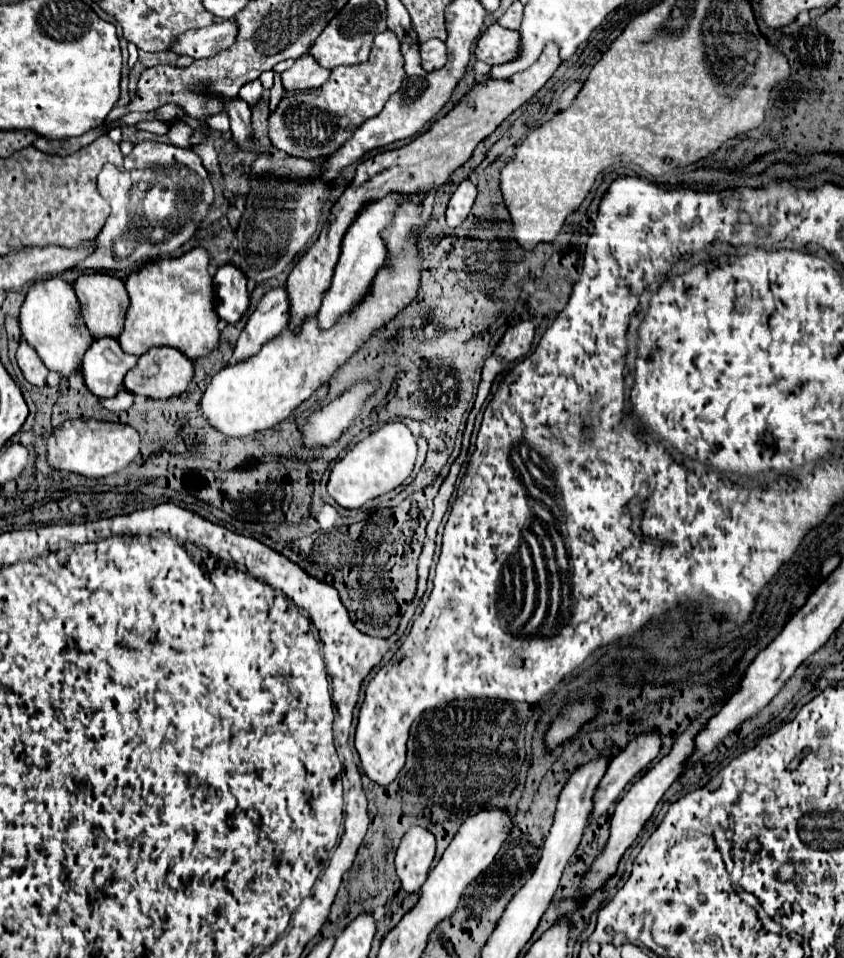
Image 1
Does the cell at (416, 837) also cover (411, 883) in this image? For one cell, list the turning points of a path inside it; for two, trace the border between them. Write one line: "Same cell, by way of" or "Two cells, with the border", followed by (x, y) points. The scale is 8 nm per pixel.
Same cell, by way of (412, 872)

